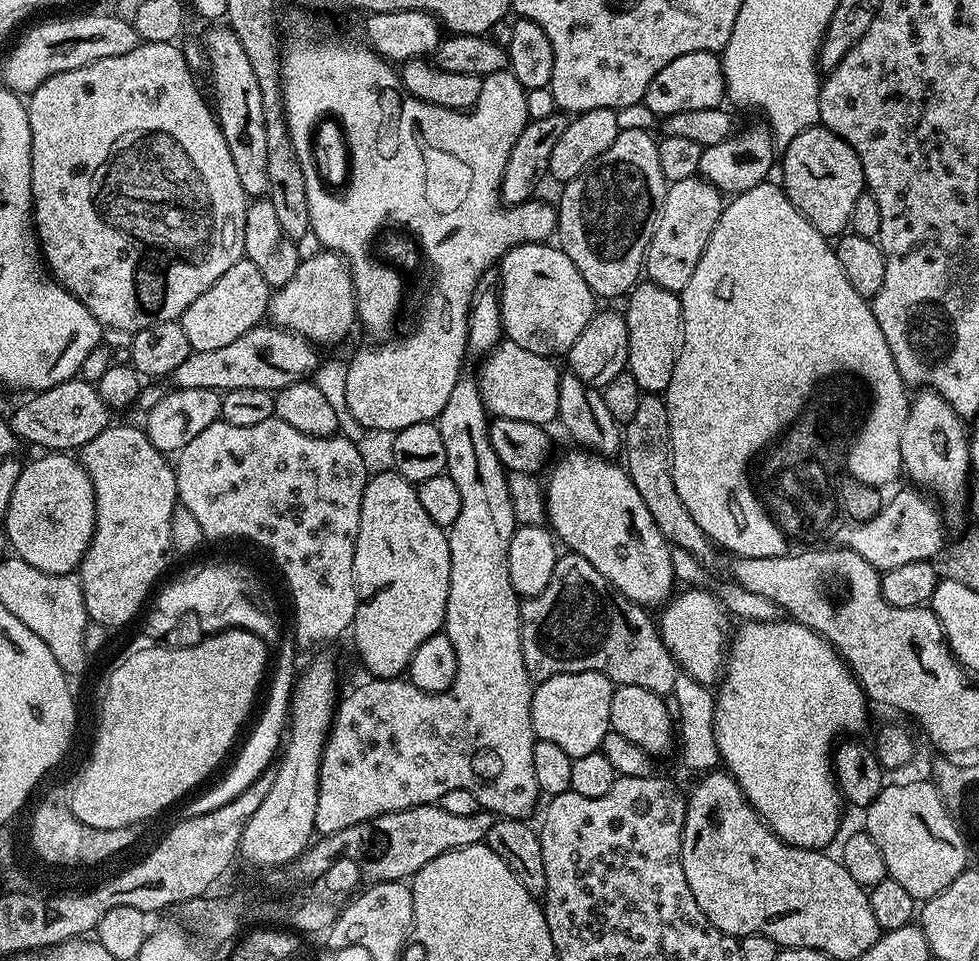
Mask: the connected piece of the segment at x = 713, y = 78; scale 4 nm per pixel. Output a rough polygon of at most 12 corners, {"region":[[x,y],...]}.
{"region":[[714,52],[682,54],[646,86],[657,118],[725,103]]}

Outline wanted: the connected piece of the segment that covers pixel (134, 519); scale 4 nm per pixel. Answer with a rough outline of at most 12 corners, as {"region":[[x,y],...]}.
{"region":[[143,427],[79,449],[88,619],[136,615],[173,555],[176,469]]}

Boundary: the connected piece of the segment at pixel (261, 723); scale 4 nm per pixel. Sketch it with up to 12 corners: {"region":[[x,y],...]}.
{"region":[[281,639],[264,713],[232,769],[188,816],[226,806],[273,767],[282,748],[294,681],[295,639]]}

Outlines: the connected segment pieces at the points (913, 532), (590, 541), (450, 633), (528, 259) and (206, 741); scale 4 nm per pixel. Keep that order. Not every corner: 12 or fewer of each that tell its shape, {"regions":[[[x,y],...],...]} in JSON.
{"regions":[[[908,486],[850,537],[881,574],[931,561],[946,544],[939,514]],[[573,451],[547,527],[627,600],[678,584],[668,539],[619,463]],[[475,379],[438,427],[445,692],[341,699],[321,837],[470,790],[531,817],[536,731],[506,553],[518,527]],[[555,243],[500,260],[504,335],[563,357],[598,308]],[[246,629],[152,642],[108,676],[86,826],[183,801],[265,683]]]}

